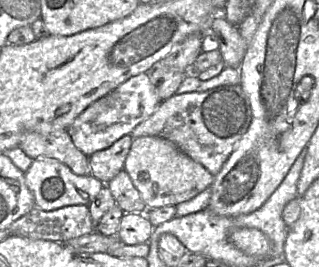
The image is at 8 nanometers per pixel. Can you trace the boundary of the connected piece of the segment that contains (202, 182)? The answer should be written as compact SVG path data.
M157 136L133 138L123 170L129 175L148 209L176 206L209 189L214 176L171 141Z

